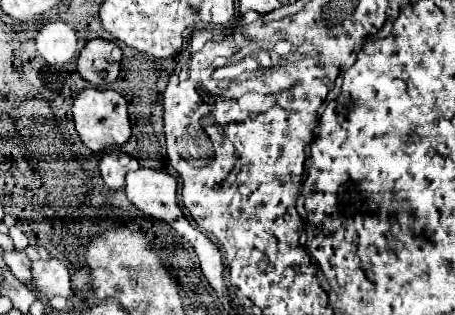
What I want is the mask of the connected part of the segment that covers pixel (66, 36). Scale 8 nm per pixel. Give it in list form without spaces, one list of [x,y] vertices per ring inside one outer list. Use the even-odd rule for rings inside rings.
[[[45,22],[35,36],[39,56],[51,66],[67,64],[79,50],[75,32],[65,22]]]

